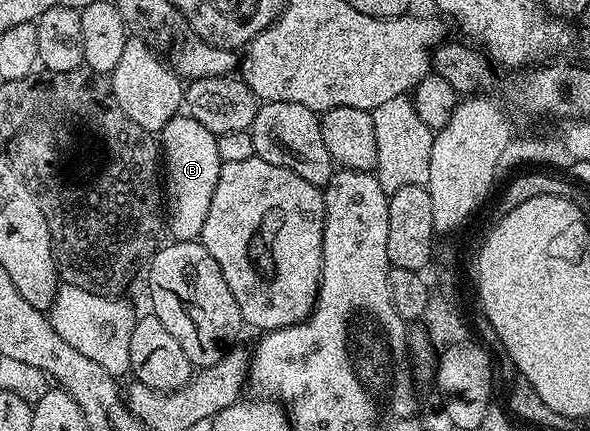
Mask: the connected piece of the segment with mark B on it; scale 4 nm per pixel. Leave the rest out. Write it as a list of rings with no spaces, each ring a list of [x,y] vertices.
[[[189,114],[174,116],[160,133],[160,156],[164,161],[164,224],[174,240],[198,240],[204,218],[212,207],[212,193],[220,178],[223,163],[218,137],[208,126],[200,126]]]

